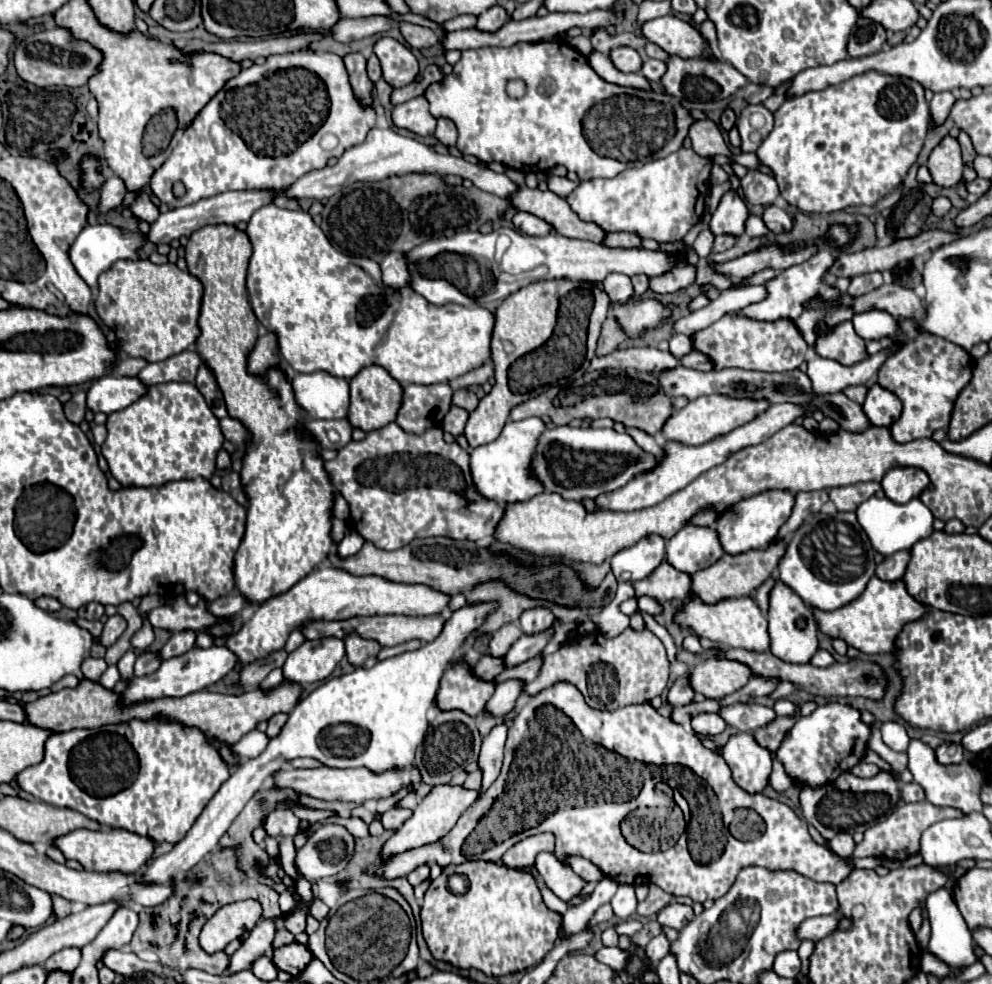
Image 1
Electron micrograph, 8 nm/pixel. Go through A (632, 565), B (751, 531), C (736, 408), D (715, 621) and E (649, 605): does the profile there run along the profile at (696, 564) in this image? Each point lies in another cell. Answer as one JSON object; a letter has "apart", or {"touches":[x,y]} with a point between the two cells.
{"A":{"touches":[665,550]},"B":{"touches":[718,539]},"C":"apart","D":"apart","E":"apart"}

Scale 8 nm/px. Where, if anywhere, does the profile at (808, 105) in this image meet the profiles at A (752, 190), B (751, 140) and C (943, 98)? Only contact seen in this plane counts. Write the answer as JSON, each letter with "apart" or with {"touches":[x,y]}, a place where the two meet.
{"A":{"touches":[776,183]},"B":{"touches":[767,135]},"C":{"touches":[929,113]}}

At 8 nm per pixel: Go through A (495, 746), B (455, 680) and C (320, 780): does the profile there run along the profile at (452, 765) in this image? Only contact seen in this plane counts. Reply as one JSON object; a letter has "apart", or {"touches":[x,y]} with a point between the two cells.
{"A":{"touches":[479,749]},"B":{"touches":[460,710]},"C":{"touches":[419,771]}}

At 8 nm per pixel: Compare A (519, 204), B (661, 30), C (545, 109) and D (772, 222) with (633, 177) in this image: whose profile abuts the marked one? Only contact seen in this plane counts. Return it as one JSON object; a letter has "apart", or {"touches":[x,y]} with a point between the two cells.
{"A":{"touches":[574,212]},"B":"apart","C":{"touches":[632,166]},"D":"apart"}

